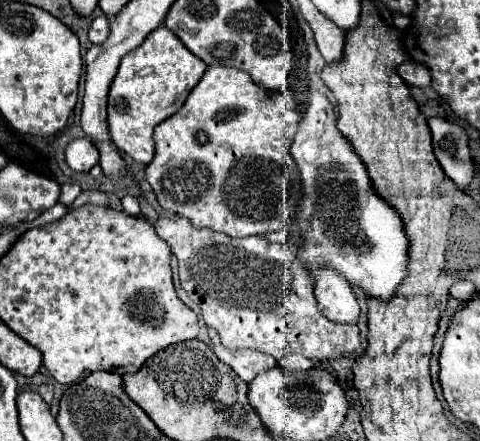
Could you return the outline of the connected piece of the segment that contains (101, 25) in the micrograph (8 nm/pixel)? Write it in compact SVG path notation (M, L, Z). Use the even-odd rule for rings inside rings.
M94 18L92 24L90 24L90 30L88 30L88 38L92 44L102 44L106 38L108 38L108 32L110 32L110 22L108 18Z

